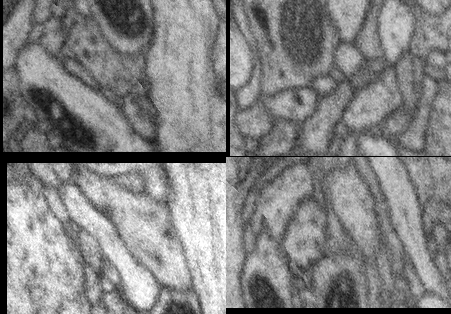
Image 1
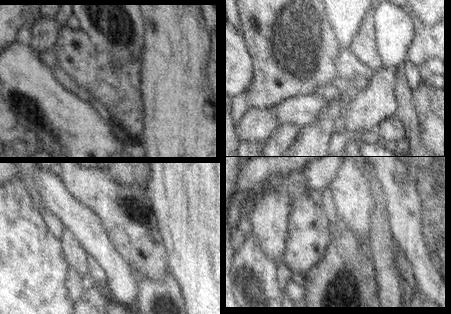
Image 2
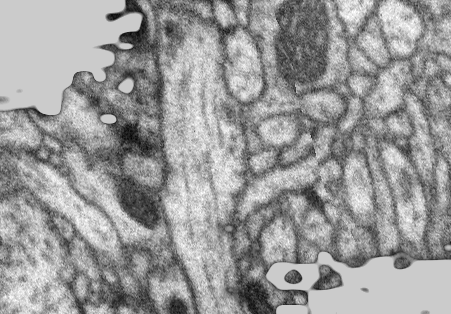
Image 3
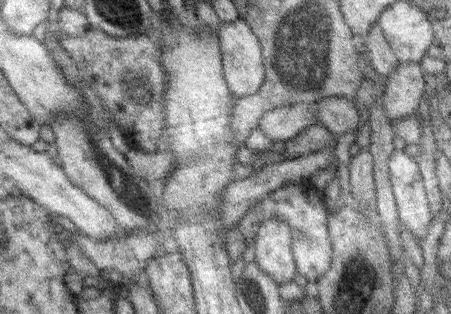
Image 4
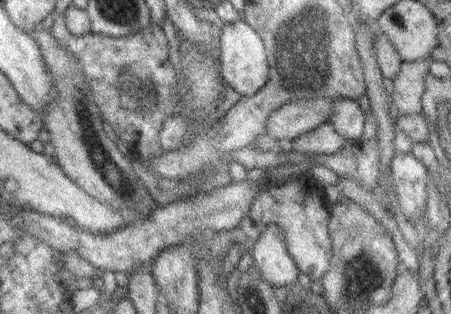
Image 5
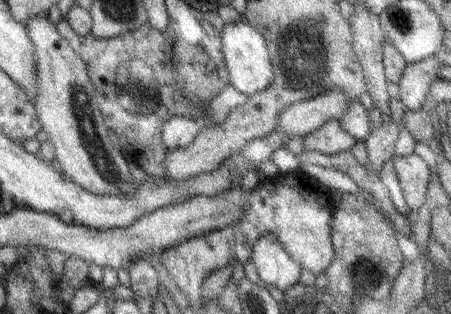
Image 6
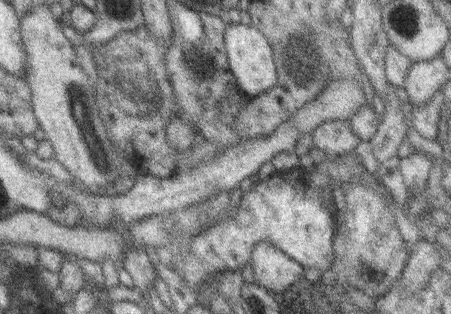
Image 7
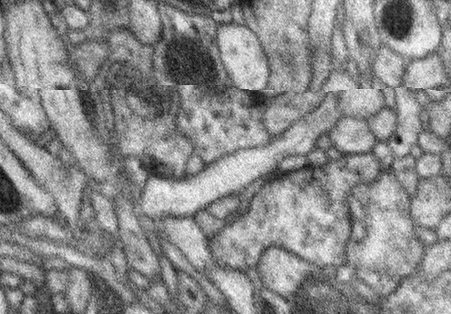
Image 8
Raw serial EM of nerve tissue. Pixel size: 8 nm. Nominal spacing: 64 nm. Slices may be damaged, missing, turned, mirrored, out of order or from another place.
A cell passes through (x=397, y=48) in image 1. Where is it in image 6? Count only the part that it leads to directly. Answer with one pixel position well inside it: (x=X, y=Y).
(x=409, y=25)

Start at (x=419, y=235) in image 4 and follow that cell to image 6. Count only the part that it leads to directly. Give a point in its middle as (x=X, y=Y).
(x=413, y=175)

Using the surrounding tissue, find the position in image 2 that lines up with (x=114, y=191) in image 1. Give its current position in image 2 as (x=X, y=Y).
(x=97, y=186)

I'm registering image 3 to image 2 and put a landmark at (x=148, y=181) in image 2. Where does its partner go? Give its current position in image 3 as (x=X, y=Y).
(x=157, y=182)

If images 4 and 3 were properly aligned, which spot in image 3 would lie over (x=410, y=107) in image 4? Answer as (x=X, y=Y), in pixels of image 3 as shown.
(x=407, y=100)

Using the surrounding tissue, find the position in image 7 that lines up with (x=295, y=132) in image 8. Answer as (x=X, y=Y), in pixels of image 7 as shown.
(x=284, y=132)

